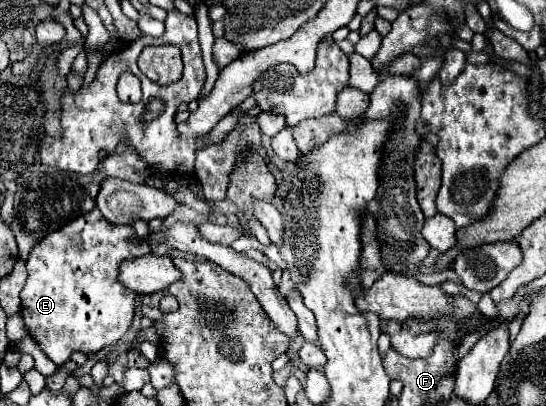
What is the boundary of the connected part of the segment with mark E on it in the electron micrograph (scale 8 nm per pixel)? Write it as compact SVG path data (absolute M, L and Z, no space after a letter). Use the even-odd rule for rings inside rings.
M94 208L92 212L86 212L72 220L70 224L62 226L54 234L48 234L30 252L26 260L28 280L24 290L20 292L22 300L20 314L24 318L28 334L38 342L42 352L56 366L66 364L74 350L82 354L92 354L102 350L104 346L116 344L130 328L134 316L134 302L138 294L134 290L126 290L126 286L118 280L120 264L128 258L138 258L150 252L150 244L130 242L132 236L134 236L132 226L114 226L112 222L106 222L106 218L102 218L98 208Z

